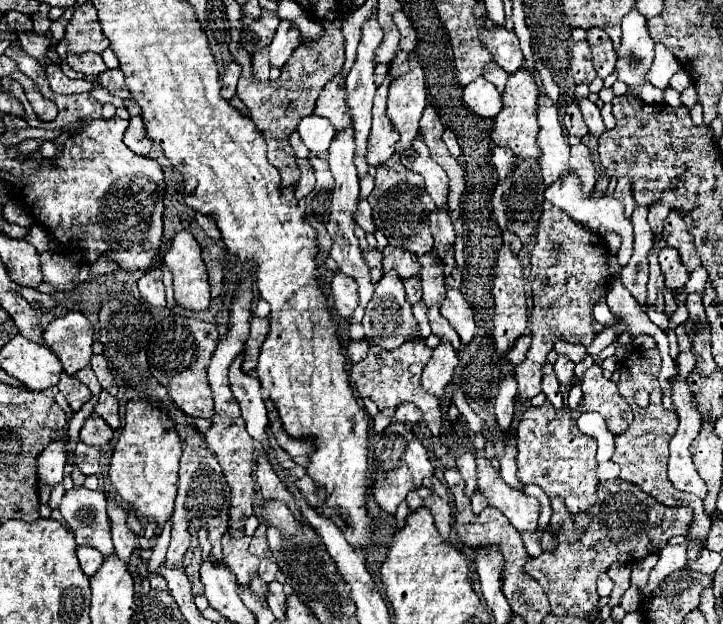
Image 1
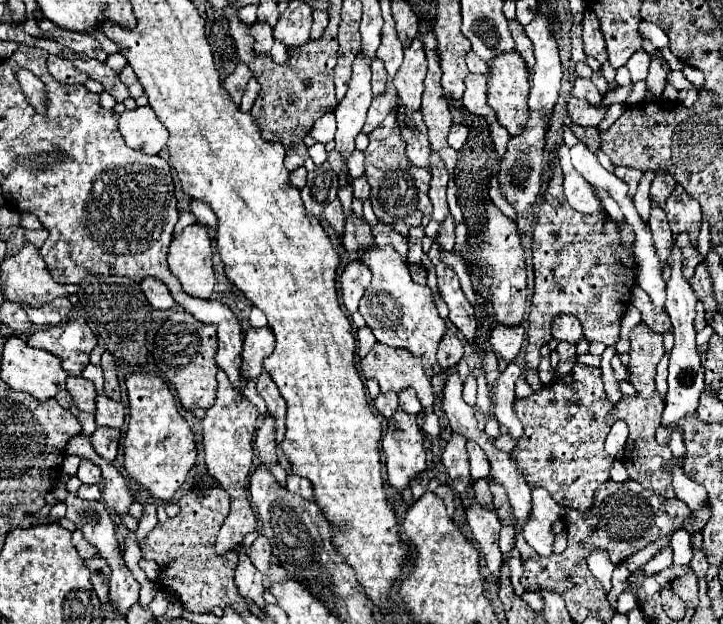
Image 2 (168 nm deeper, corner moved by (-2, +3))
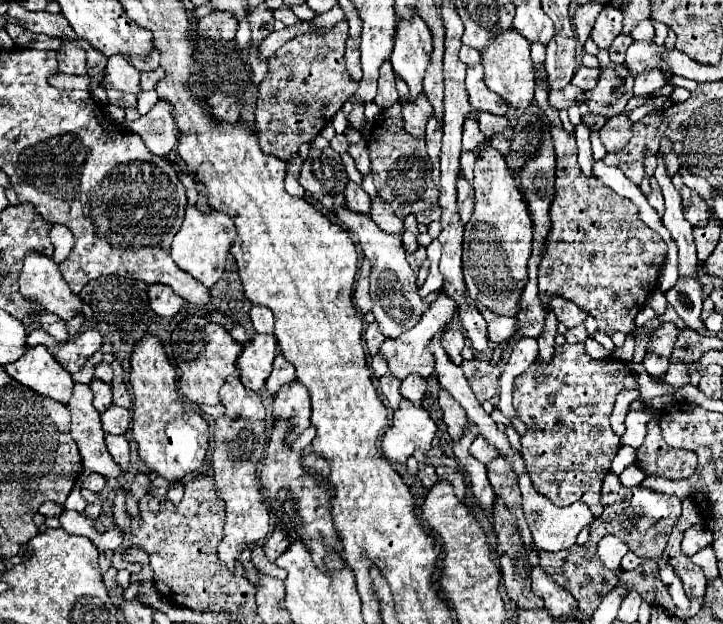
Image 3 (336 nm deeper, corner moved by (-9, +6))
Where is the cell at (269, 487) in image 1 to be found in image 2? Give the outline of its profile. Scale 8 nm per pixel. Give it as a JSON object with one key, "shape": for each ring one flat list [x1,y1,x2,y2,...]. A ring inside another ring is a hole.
{"shape":[[266,415,264,423,256,433,256,451,260,461,274,473,280,485,286,485,286,471,280,467,276,457,276,421,272,415]]}

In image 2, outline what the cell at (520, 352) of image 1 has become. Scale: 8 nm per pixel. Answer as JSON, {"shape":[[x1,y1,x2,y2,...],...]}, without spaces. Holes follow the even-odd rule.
{"shape":[[494,323,490,331,490,345,502,359,512,361,518,355,522,345,522,325,506,327,506,325]]}

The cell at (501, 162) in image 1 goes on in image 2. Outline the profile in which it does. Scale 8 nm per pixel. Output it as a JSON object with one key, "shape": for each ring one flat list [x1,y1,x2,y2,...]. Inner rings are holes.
{"shape":[[494,121,490,125,490,137,492,137,492,143,494,143,494,149,498,155,504,155,506,153,506,143,510,139,510,135,506,133,506,127,502,127,498,121]]}

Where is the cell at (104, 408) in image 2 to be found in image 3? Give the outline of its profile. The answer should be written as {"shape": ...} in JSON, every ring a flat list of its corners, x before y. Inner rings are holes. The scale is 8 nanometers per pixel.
{"shape":[[113,404,101,414,103,430,107,434,125,434,127,428,129,428,129,420,131,420,129,410,119,408,119,406,113,406]]}

